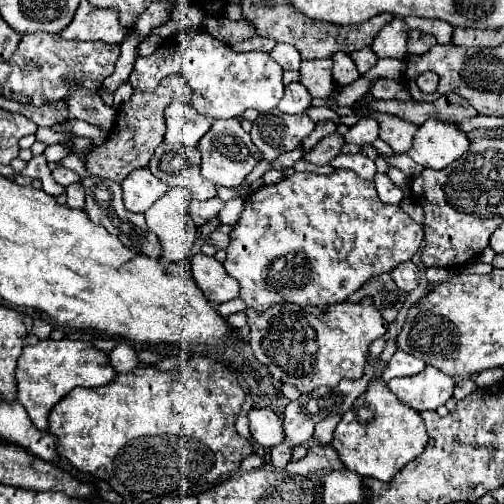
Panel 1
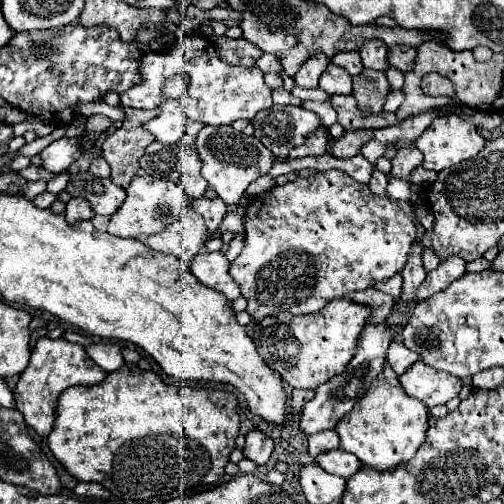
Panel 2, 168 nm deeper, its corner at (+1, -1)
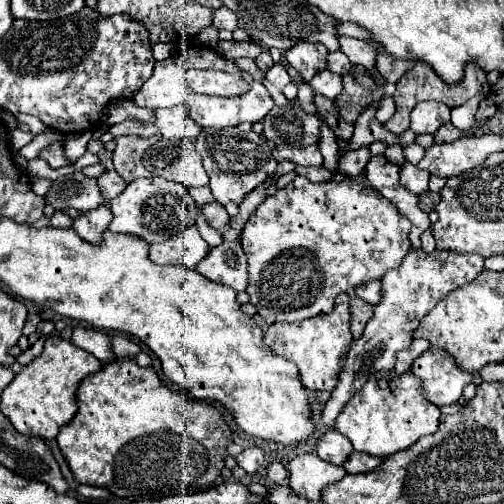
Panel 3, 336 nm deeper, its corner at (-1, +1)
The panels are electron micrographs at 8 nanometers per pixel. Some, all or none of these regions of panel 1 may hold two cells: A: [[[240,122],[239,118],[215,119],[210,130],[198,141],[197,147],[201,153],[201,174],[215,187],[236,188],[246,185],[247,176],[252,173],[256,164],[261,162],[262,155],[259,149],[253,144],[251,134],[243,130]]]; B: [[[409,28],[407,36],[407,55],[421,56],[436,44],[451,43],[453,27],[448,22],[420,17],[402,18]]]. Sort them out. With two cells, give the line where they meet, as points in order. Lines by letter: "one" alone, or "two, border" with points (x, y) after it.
A: one
B: two, border (409, 30), (418, 29), (429, 33), (435, 38), (437, 43)

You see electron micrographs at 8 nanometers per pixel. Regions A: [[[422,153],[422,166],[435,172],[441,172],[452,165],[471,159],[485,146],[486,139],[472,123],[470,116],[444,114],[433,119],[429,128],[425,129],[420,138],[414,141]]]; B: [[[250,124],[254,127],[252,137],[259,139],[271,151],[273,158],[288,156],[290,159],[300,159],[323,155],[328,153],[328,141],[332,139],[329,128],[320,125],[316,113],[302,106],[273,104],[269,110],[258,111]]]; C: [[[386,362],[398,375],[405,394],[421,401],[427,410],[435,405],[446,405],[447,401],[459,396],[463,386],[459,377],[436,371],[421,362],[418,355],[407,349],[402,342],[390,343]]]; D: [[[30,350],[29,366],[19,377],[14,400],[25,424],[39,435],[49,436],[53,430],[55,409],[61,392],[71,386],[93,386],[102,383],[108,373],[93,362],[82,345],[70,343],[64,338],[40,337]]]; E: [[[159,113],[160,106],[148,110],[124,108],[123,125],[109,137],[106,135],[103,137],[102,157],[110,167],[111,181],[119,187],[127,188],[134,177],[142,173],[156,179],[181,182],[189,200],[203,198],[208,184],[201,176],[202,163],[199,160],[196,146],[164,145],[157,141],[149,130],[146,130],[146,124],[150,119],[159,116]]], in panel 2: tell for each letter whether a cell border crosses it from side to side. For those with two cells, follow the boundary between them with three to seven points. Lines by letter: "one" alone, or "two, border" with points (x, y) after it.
A: one
B: two, border (319, 125), (303, 142), (295, 146), (288, 155)
C: two, border (418, 360), (408, 368), (398, 376)
D: one
E: two, border (155, 139), (139, 159), (141, 172)

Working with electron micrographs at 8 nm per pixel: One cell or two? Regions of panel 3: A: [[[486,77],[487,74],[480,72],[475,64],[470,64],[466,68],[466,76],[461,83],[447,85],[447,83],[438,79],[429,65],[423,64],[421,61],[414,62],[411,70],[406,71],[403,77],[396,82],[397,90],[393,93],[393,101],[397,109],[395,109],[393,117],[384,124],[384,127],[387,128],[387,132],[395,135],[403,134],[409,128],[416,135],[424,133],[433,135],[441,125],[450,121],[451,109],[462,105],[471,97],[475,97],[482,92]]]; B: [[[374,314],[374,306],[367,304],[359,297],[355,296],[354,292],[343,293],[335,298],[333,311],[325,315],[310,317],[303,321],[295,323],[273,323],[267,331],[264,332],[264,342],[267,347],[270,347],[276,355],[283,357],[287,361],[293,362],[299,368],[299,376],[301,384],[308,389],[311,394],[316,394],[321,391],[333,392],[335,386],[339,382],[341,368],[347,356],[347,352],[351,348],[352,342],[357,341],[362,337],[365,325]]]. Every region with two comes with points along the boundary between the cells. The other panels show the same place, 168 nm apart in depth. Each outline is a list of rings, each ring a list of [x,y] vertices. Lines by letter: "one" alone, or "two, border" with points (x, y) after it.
A: two, border (451, 108), (438, 100), (422, 100), (409, 113), (410, 127)
B: two, border (349, 293), (349, 329), (353, 341)

